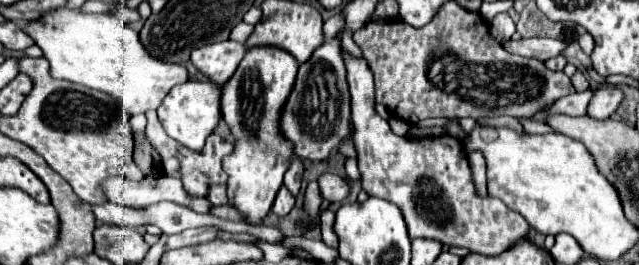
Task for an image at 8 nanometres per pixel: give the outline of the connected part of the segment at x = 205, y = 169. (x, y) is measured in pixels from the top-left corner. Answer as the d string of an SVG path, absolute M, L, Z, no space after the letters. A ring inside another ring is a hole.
M151 110L147 112L147 136L151 140L151 144L157 148L157 152L161 154L161 166L165 170L167 176L173 176L173 178L179 178L183 182L183 188L187 190L189 196L197 196L197 198L205 198L207 192L209 192L209 186L211 184L225 184L227 182L227 174L223 172L221 168L221 162L223 162L223 156L231 154L233 152L233 144L223 140L221 136L217 134L211 134L205 142L205 148L201 152L193 152L185 146L181 146L177 140L173 140L171 136L165 134L159 118L157 118L157 112Z

